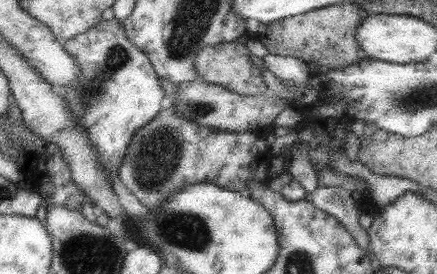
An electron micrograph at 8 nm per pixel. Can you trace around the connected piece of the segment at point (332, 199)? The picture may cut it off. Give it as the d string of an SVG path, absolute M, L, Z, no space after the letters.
M317 188L315 192L311 192L309 196L305 196L305 200L323 210L325 214L333 216L343 228L345 232L363 248L369 252L367 248L367 230L361 230L359 226L359 206L355 204L355 200L351 198L351 192L343 190L343 188Z

